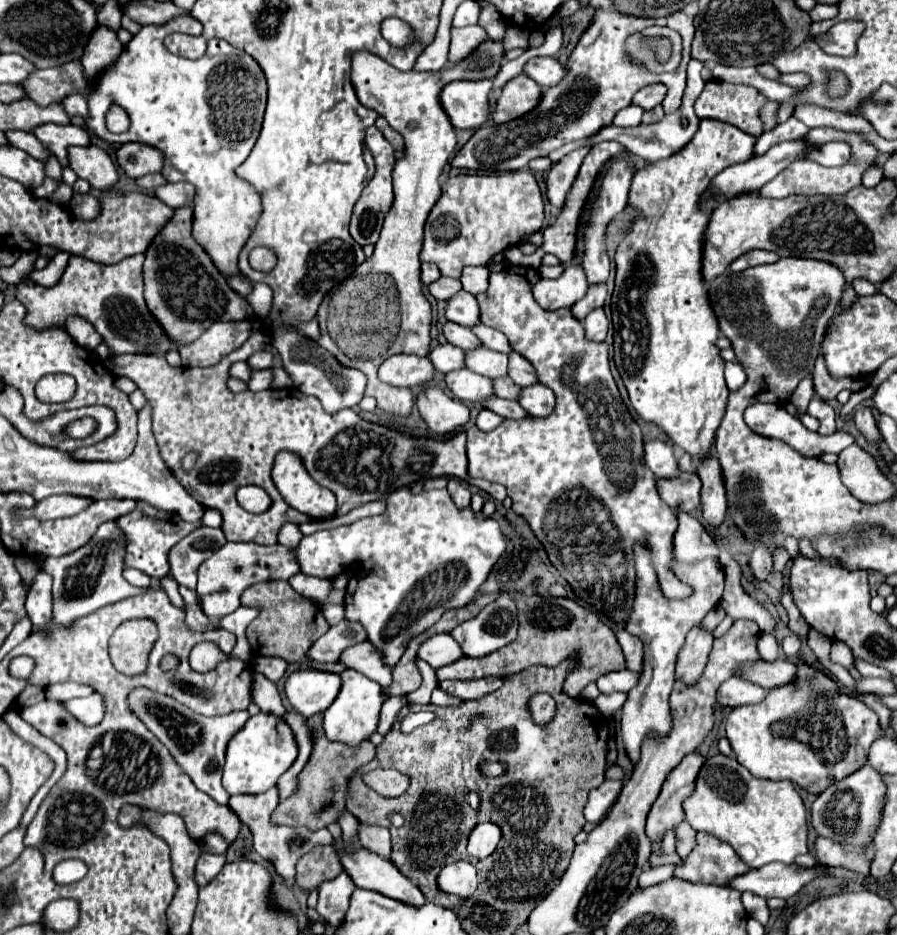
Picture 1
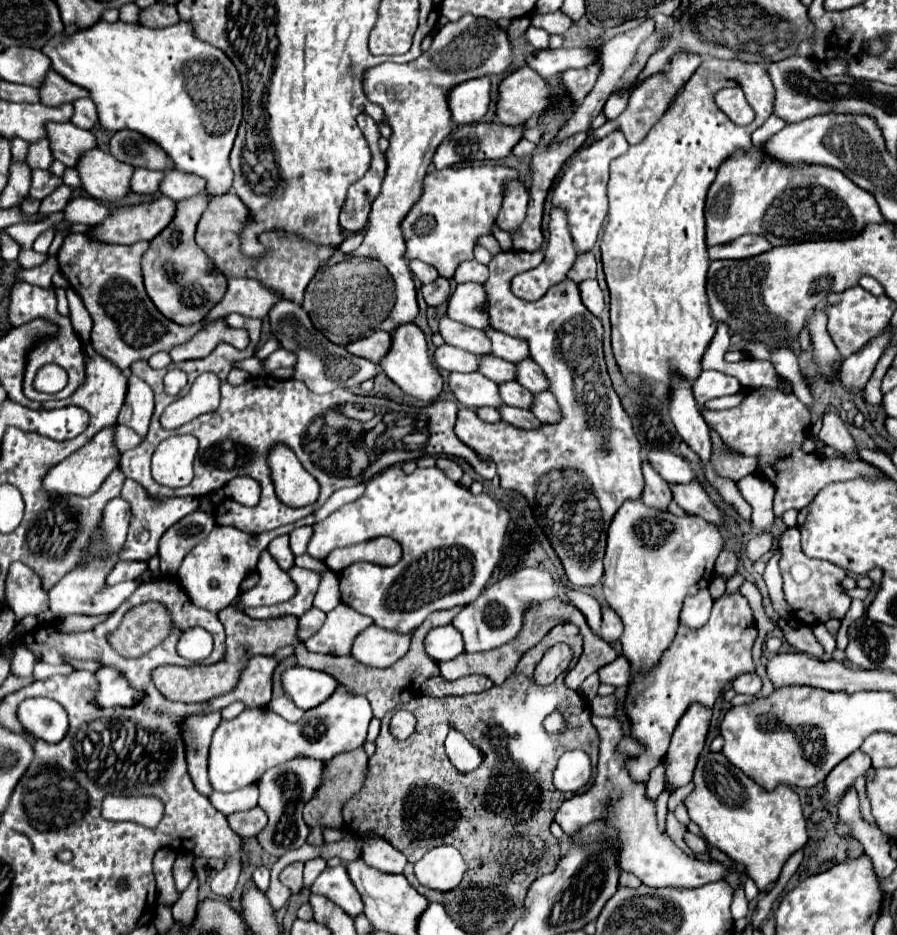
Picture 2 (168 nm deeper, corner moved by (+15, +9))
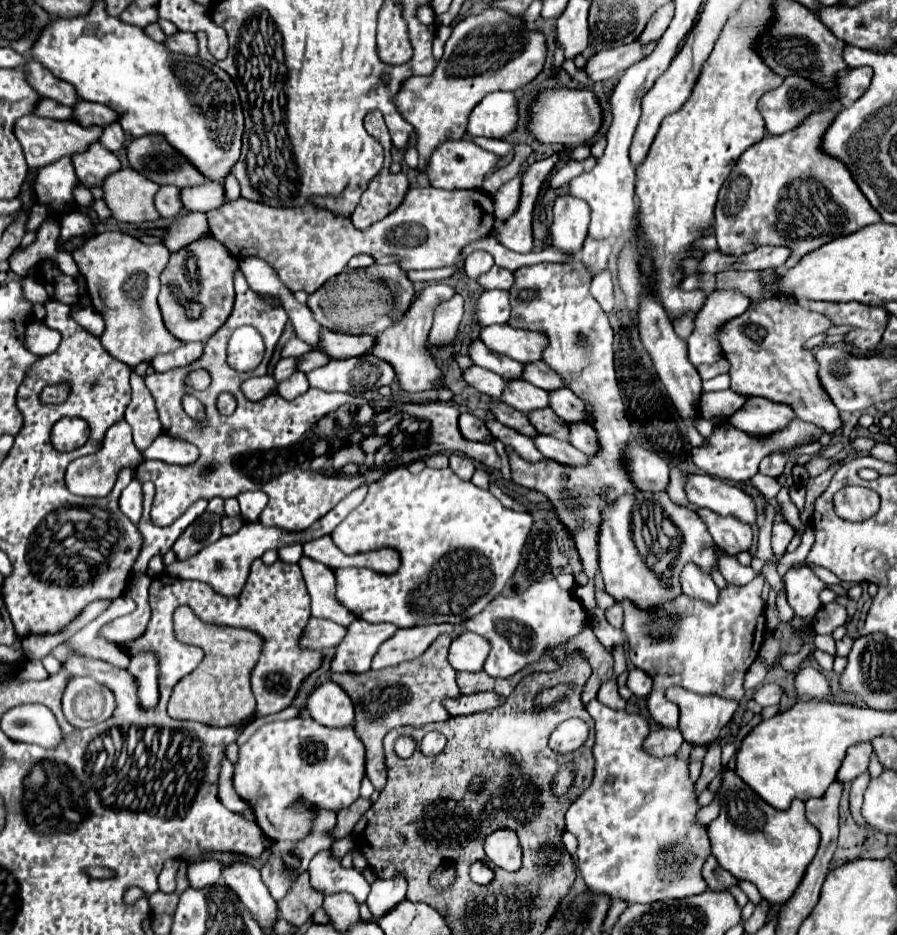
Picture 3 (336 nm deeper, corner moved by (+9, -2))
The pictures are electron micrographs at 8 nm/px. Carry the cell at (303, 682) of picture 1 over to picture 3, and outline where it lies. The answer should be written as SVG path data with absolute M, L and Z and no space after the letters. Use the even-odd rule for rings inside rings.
M332 681L322 683L308 695L306 709L316 723L326 727L346 727L354 723L354 705L350 697Z

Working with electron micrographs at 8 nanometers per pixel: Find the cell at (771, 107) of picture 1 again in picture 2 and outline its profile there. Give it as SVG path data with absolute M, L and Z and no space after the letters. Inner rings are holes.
M704 58L698 70L692 74L692 78L680 90L678 100L674 100L674 104L664 112L664 116L652 126L648 136L640 144L630 146L628 152L624 152L610 164L610 210L600 250L606 282L610 288L614 358L630 386L654 386L652 394L664 400L668 396L670 376L676 370L688 380L696 380L696 376L700 376L702 354L706 352L716 332L716 322L710 316L706 298L706 272L710 266L704 224L706 192L714 182L718 166L738 148L750 148L750 134L758 126L762 126L770 114L772 80L764 66L740 60ZM726 86L742 88L746 100L756 112L752 124L738 126L716 106L714 96L720 88Z

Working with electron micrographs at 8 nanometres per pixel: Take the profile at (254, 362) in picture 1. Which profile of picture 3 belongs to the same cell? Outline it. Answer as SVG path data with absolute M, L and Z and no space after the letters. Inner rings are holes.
M292 337L286 345L284 345L284 349L282 349L282 357L300 357L302 353L306 353L306 351L310 351L310 347L306 345L306 343L302 343L300 339L296 339L296 337Z

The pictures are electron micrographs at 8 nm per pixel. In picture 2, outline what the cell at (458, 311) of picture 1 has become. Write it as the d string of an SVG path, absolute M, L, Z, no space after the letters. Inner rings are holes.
M458 284L448 300L448 316L470 328L486 328L488 324L488 294L482 284Z

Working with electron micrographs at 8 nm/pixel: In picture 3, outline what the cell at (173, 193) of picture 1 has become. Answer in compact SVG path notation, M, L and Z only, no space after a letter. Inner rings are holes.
M208 181L204 185L184 187L180 191L180 199L186 211L208 213L212 209L218 209L224 203L224 185Z

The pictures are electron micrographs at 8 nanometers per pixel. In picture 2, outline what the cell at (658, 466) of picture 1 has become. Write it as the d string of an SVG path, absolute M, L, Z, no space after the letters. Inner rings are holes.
M648 452L646 460L650 460L650 464L656 468L656 472L660 472L660 476L668 484L688 484L688 482L698 480L698 474L694 472L694 466L678 454Z

